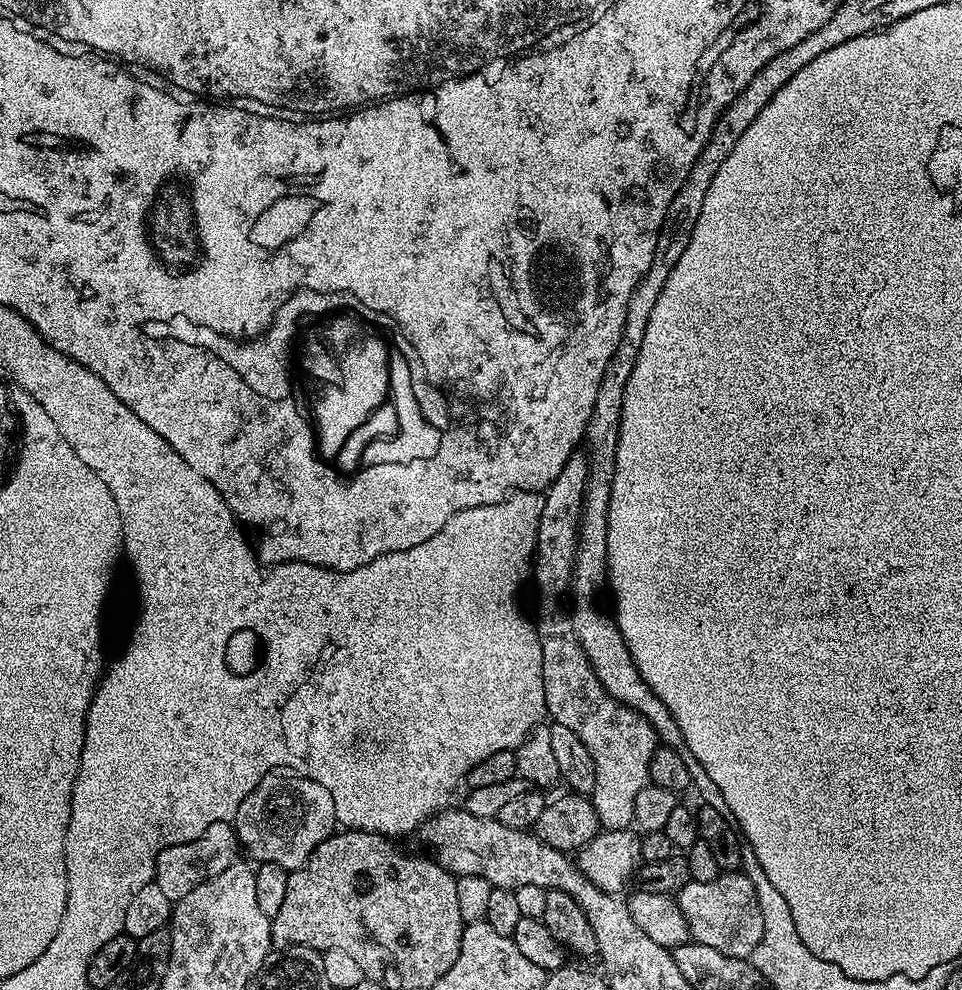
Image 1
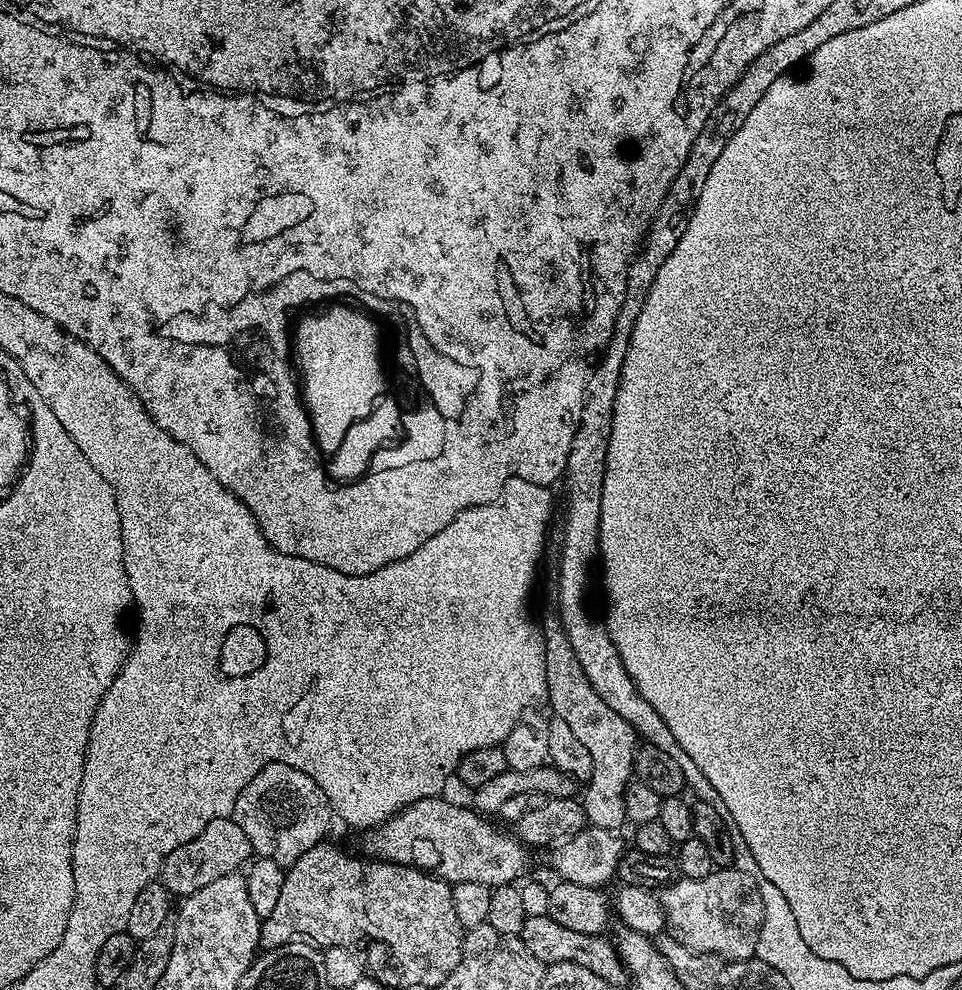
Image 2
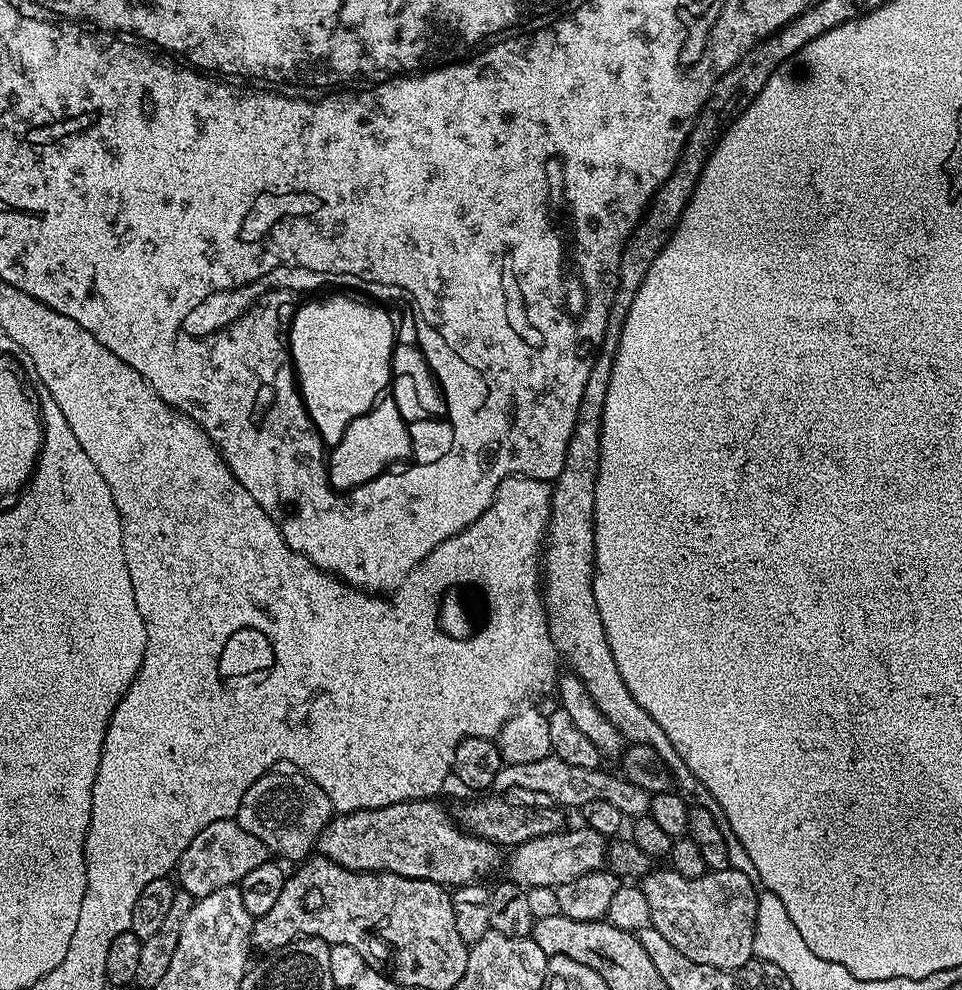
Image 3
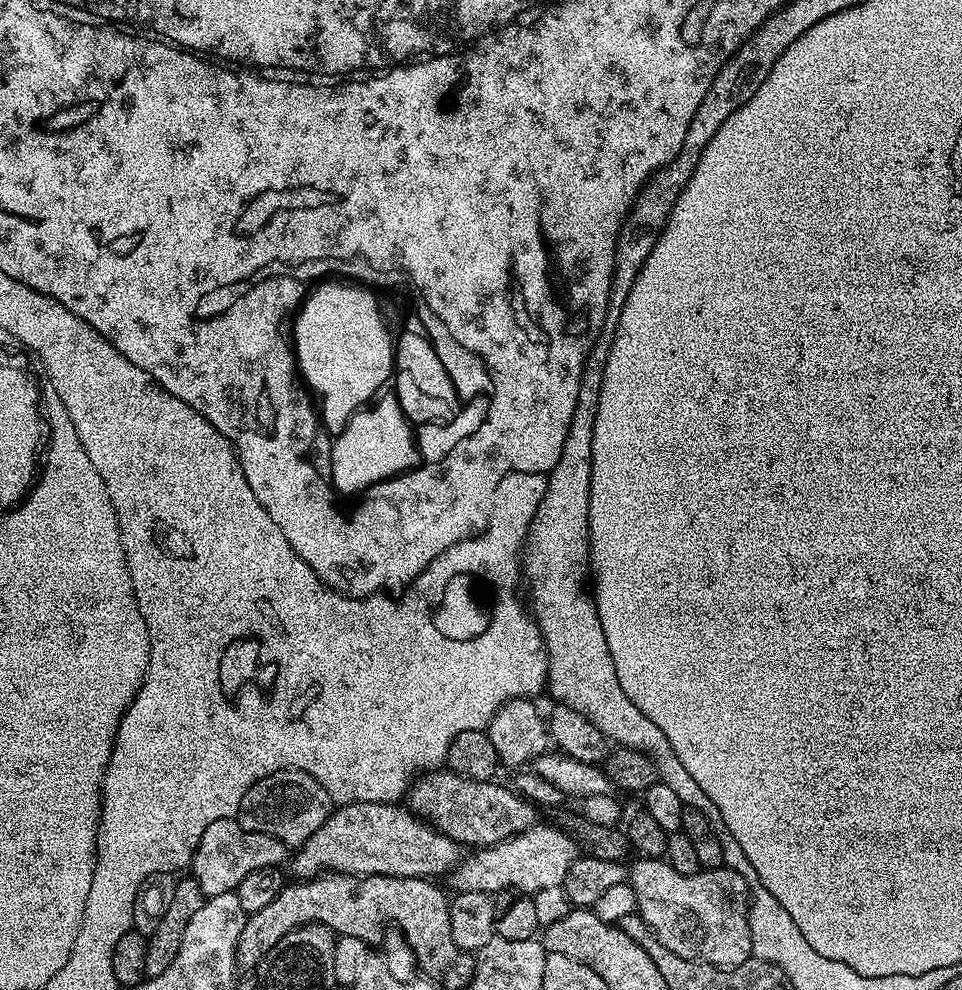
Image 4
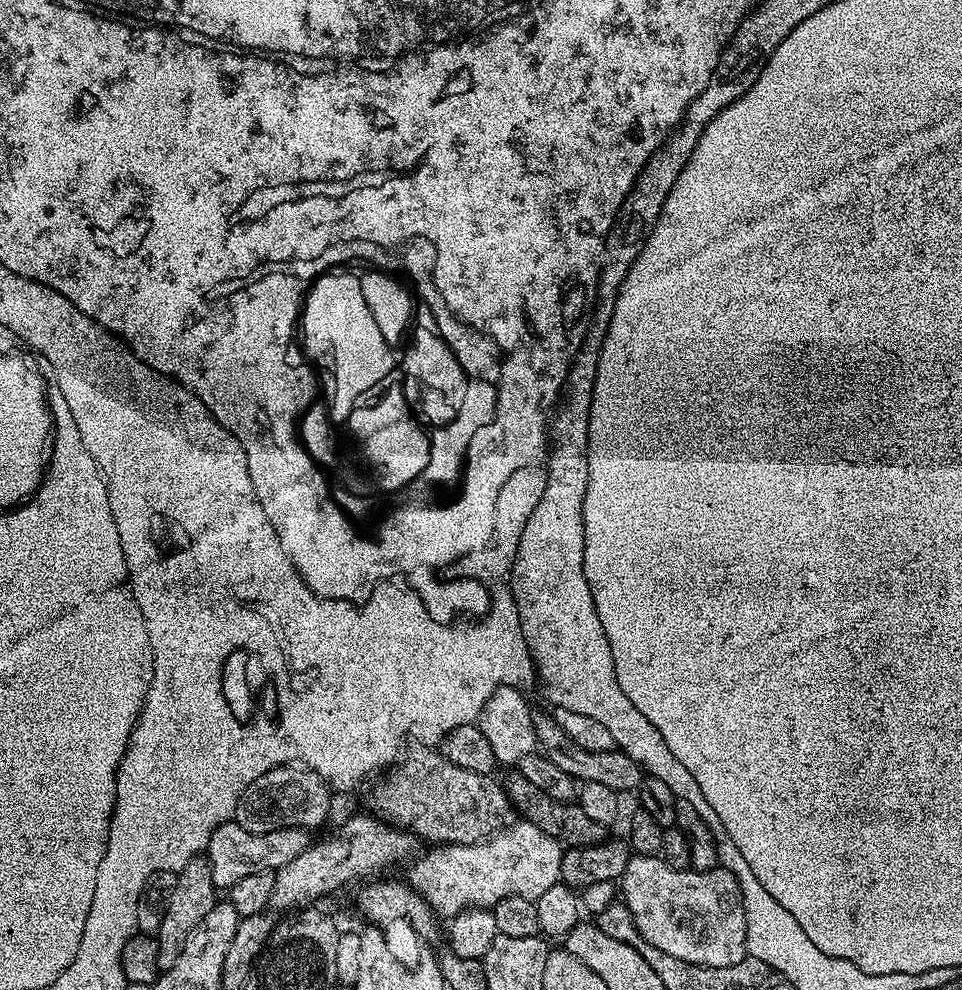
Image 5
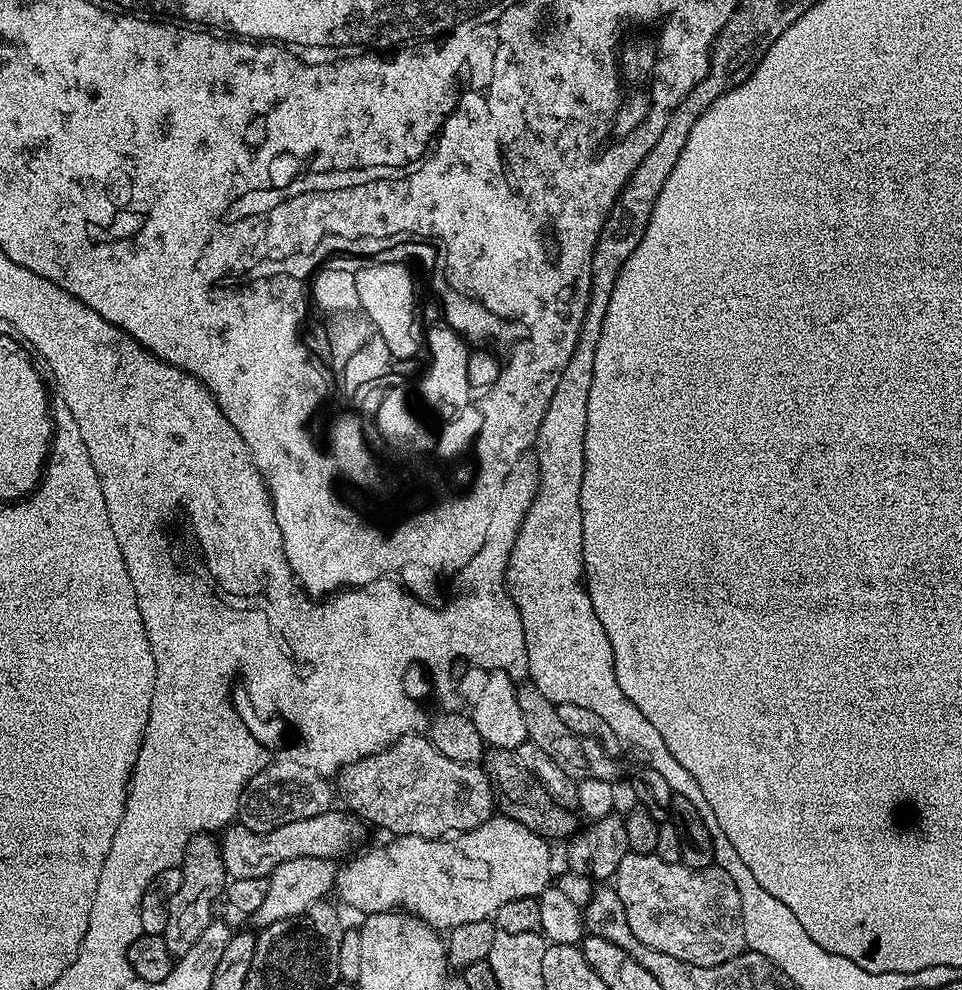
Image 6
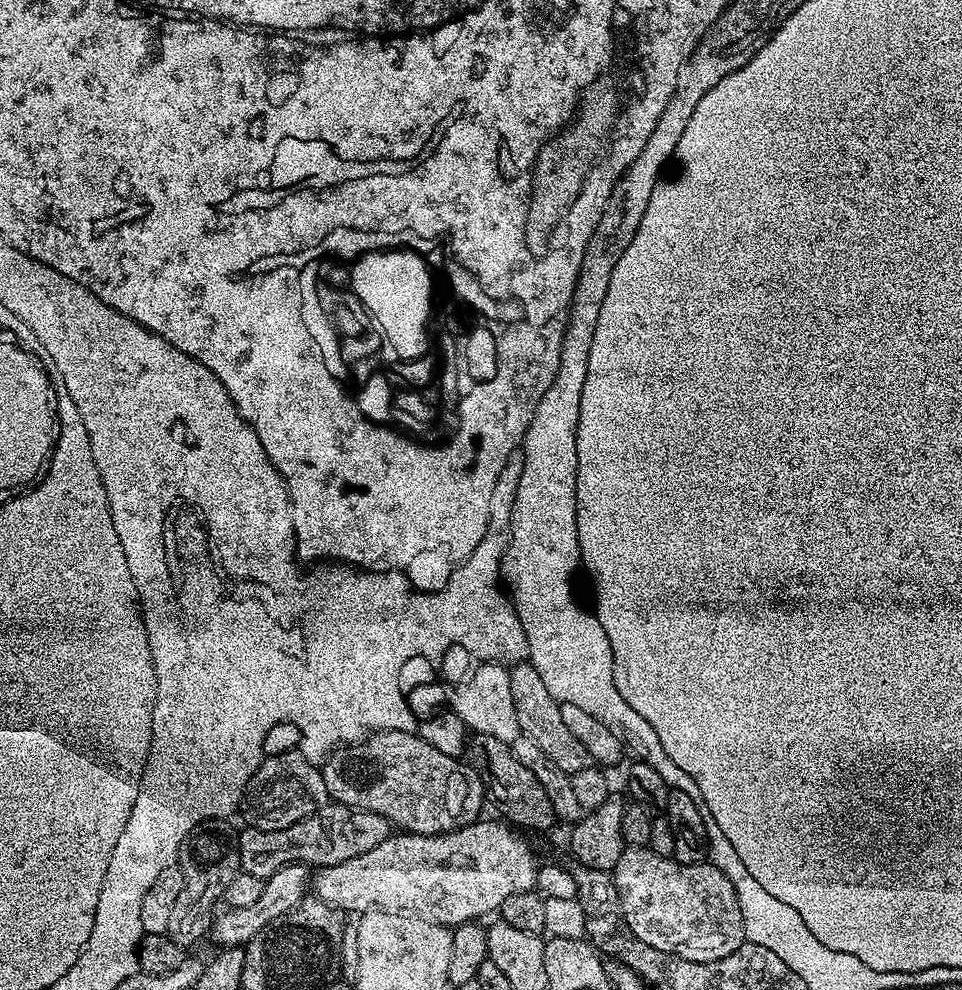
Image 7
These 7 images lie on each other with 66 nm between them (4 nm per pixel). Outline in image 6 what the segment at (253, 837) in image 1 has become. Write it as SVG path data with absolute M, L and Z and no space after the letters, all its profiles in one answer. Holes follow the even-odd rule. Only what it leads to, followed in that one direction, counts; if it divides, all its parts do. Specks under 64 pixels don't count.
M293 758L274 759L261 772L254 774L242 790L239 823L255 832L269 832L290 822L302 822L302 818L314 818L329 811L332 796L334 800L333 789L331 792L328 784L329 781L319 772L300 766Z

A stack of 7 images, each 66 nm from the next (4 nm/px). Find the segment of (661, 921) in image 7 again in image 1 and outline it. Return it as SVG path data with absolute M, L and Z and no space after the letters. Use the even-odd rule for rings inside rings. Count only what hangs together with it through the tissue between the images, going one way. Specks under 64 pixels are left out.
M743 871L721 874L714 882L690 882L678 893L680 912L688 926L688 935L702 946L711 946L723 956L751 957L762 942L762 906L758 906L758 894L754 882Z

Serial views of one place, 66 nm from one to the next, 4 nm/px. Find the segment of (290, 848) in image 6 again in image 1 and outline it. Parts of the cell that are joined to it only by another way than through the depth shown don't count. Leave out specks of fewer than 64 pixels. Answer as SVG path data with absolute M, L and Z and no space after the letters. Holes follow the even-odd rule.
M214 822L214 826L206 826L206 830L202 830L190 842L182 842L157 852L154 882L168 900L181 900L190 894L190 890L194 890L194 886L202 886L202 882L214 878L214 874L222 874L226 866L237 863L236 852L238 841L235 827L229 822Z

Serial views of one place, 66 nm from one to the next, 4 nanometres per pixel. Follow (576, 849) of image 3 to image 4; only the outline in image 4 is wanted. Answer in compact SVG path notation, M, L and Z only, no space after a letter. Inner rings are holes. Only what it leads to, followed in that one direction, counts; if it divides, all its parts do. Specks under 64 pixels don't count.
M538 822L530 830L500 844L481 848L477 856L465 855L458 867L451 873L453 889L456 892L486 892L495 894L503 888L517 888L529 894L546 890L549 886L561 886L566 878L566 870L578 857L578 844L563 827L551 828Z

